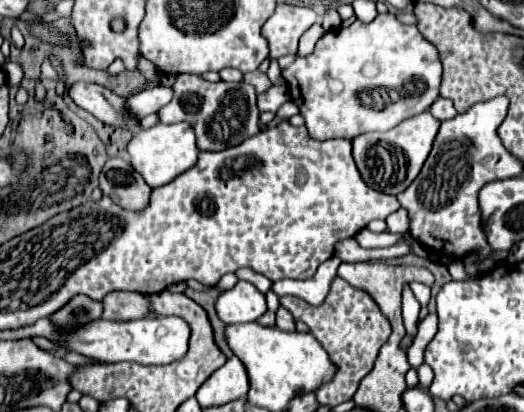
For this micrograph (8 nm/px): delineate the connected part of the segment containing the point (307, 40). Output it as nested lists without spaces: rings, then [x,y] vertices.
[[[315,23],[315,25],[313,25],[313,27],[301,37],[301,41],[299,41],[299,49],[297,49],[297,55],[311,55],[313,49],[315,49],[317,39],[319,39],[323,33],[325,33],[325,31],[321,29],[321,25]]]

